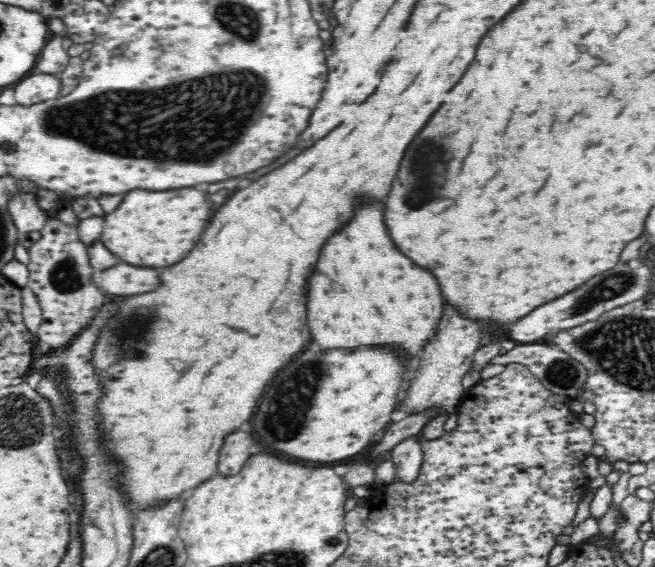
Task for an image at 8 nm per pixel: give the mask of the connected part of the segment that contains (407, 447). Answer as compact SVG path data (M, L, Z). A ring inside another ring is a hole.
M408 435L397 442L391 450L391 459L396 464L396 475L404 481L413 481L422 464L423 450L420 435Z

